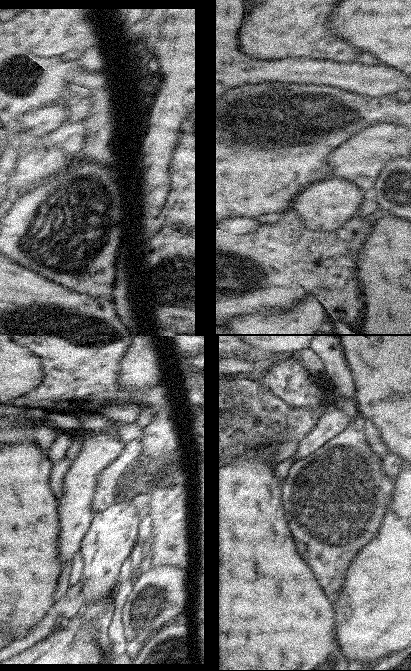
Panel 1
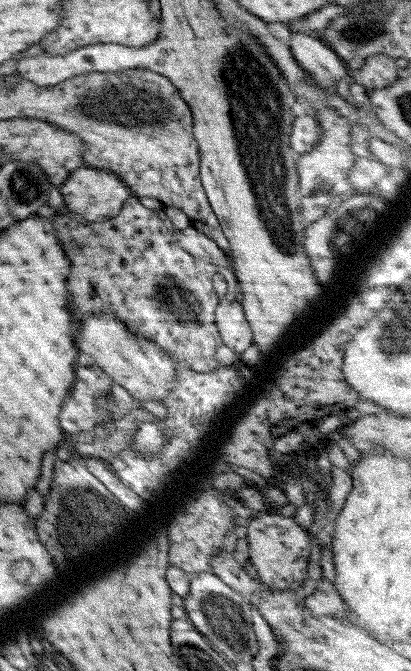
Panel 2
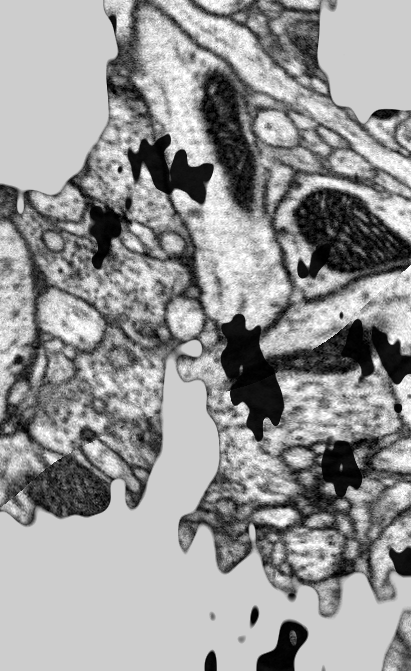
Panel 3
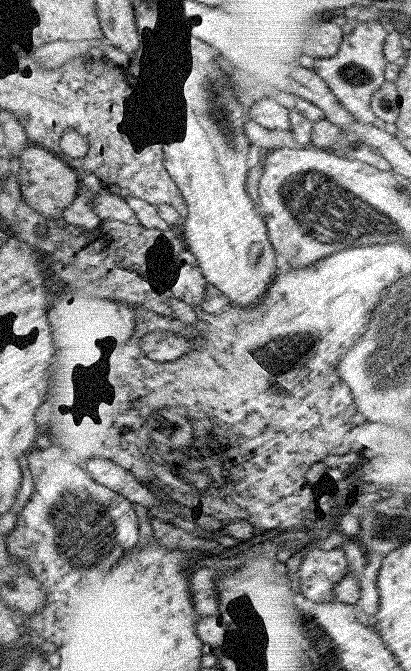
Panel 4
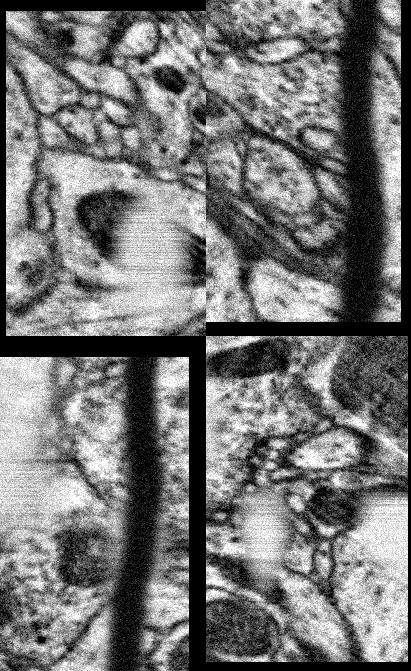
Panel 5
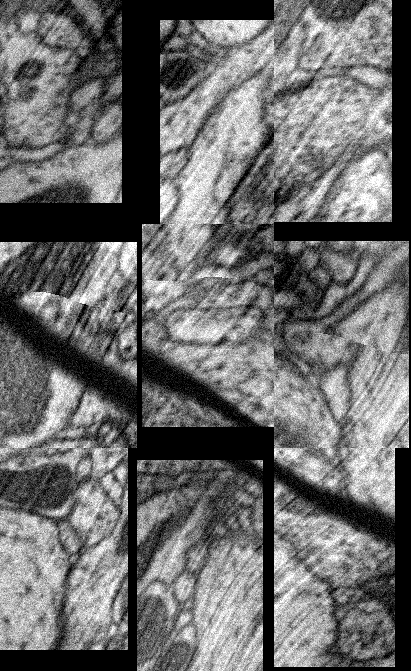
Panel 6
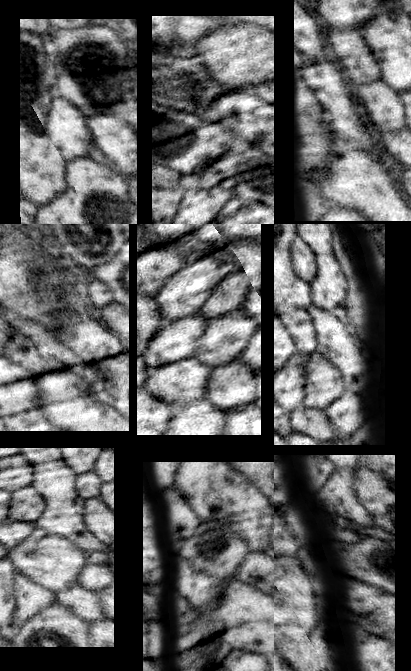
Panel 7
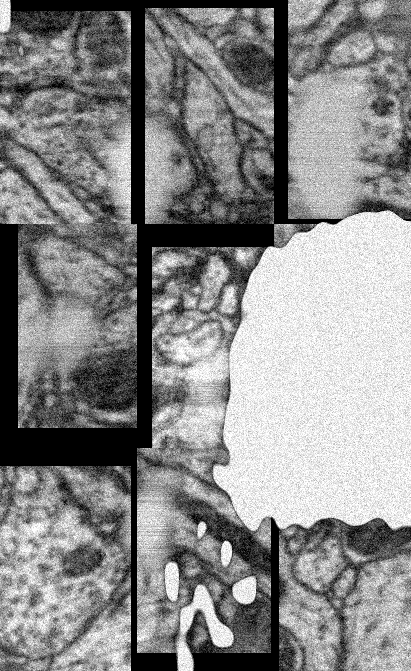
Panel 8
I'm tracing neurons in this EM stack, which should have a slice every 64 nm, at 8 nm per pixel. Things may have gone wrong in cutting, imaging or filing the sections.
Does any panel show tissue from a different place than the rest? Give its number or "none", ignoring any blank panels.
7

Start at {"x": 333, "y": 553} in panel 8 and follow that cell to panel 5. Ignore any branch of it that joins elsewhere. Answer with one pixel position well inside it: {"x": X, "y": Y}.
{"x": 297, "y": 555}

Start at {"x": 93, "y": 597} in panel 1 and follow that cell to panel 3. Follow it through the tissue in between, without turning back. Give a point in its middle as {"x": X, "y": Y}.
{"x": 313, "y": 551}

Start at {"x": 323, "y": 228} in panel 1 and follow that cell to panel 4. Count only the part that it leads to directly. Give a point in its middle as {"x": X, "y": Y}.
{"x": 50, "y": 186}

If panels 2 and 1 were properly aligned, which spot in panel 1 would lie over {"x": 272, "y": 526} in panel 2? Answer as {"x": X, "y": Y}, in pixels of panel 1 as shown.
{"x": 121, "y": 515}

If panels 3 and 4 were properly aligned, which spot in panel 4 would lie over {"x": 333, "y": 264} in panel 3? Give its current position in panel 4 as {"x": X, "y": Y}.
{"x": 313, "y": 240}

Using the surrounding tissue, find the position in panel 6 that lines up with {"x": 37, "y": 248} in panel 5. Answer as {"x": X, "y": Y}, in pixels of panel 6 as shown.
{"x": 121, "y": 287}

